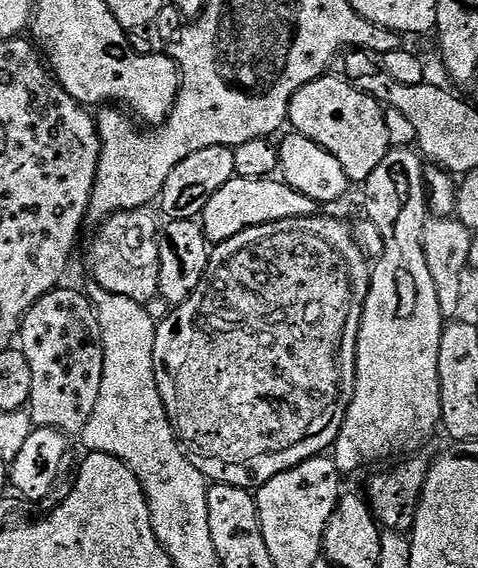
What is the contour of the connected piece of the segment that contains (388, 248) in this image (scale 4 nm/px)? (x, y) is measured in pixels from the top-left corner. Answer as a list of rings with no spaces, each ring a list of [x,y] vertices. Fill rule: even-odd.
[[[391,147],[380,166],[376,166],[376,170],[372,170],[372,174],[364,181],[365,215],[374,223],[376,230],[380,230],[384,243],[381,254],[372,264],[370,289],[358,331],[354,397],[350,399],[346,421],[338,431],[338,439],[332,445],[332,459],[336,462],[338,471],[343,474],[356,471],[358,464],[417,453],[421,449],[418,447],[433,434],[434,427],[437,429],[442,419],[438,367],[444,319],[437,298],[436,282],[428,270],[421,242],[428,217],[426,177],[424,167],[422,168],[424,160],[413,147],[410,148]]]

